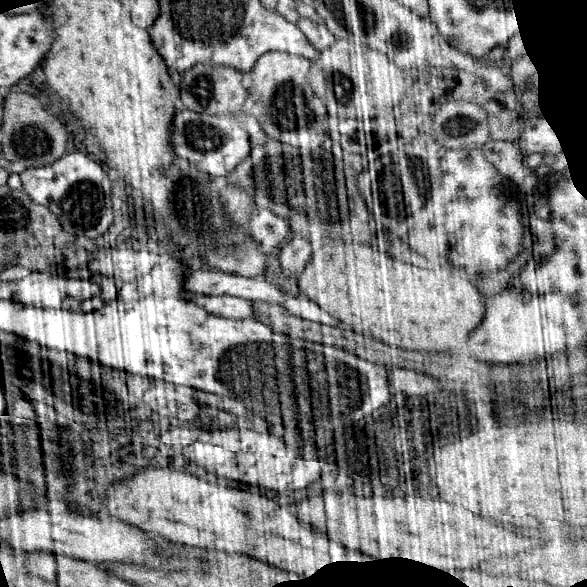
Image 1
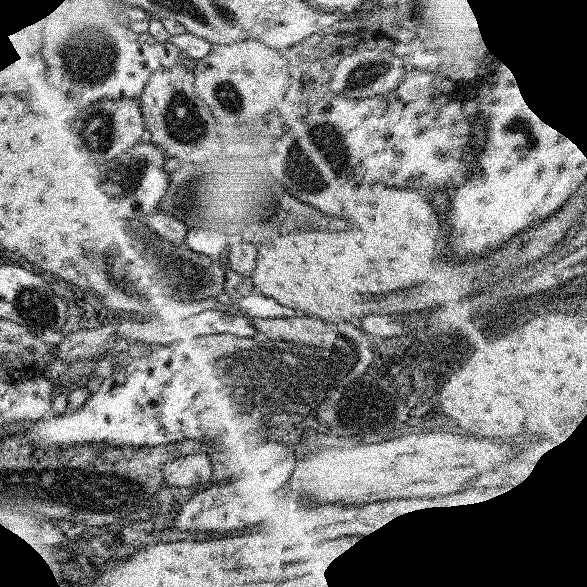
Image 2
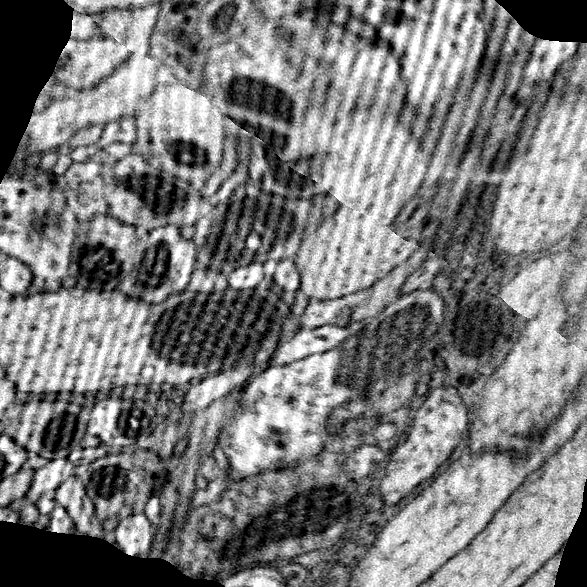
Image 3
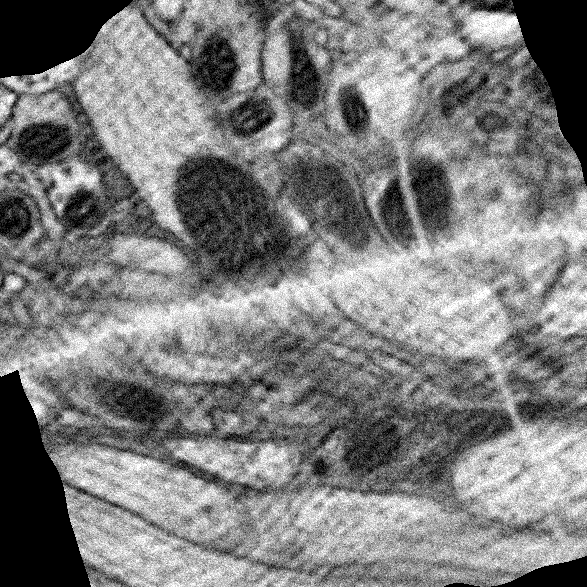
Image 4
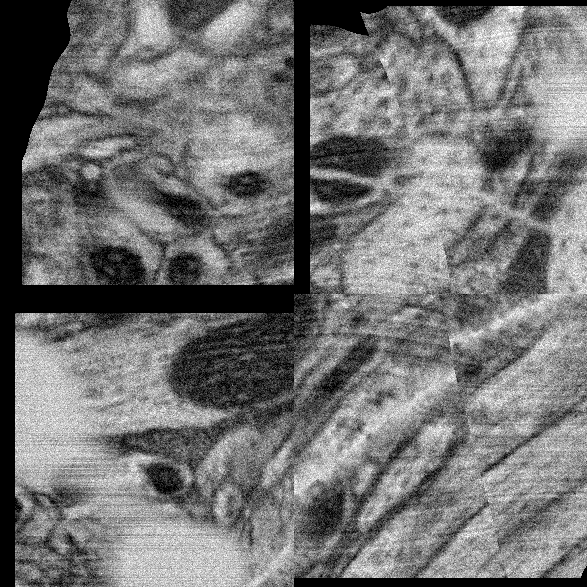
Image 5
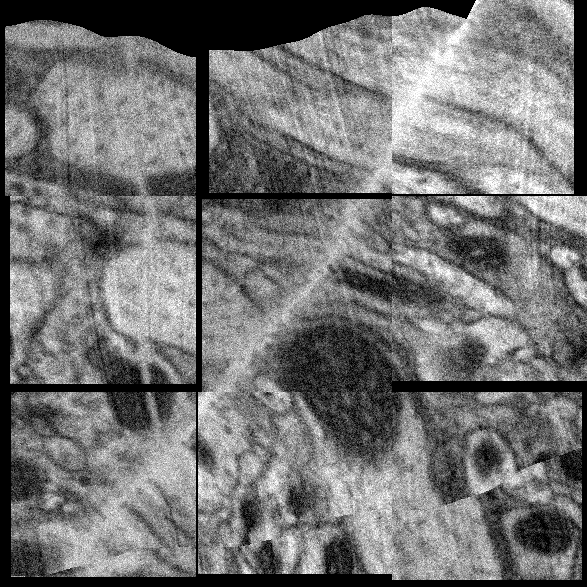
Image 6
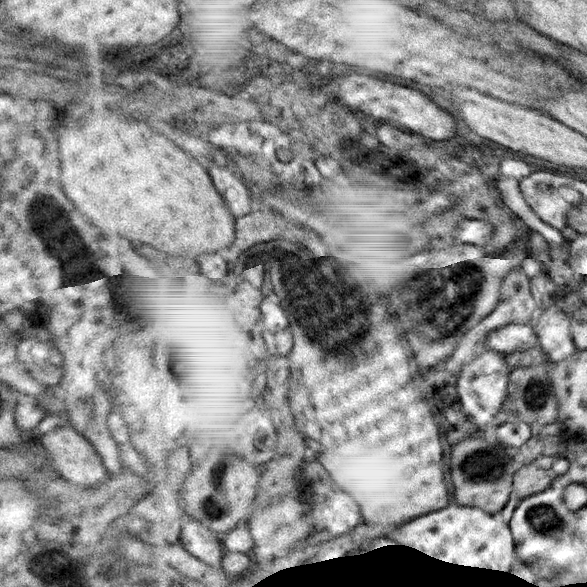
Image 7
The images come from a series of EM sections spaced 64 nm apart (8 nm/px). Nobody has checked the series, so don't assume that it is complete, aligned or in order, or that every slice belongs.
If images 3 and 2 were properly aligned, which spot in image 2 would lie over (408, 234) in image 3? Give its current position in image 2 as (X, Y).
(396, 323)

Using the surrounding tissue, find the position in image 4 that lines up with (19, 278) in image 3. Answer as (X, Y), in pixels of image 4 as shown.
(166, 10)

